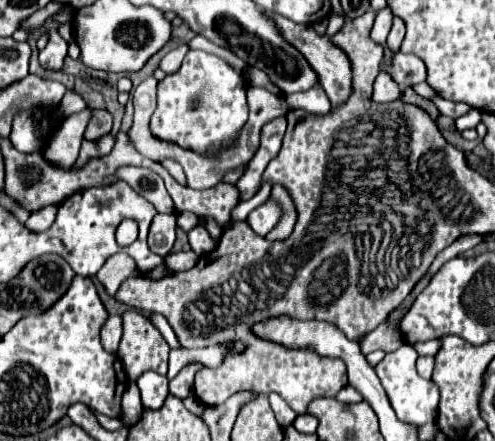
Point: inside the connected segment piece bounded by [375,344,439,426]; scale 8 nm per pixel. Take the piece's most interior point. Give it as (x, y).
(415, 400)

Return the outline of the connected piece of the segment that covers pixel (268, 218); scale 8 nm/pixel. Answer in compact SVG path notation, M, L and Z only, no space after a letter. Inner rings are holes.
M265 202L261 204L259 208L255 208L249 216L247 216L247 222L249 226L259 234L259 236L265 236L279 220L279 208L273 204L273 202Z

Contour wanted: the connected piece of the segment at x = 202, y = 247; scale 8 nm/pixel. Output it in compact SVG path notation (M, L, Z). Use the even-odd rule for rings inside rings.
M197 224L197 226L189 232L189 244L191 244L193 252L199 254L199 256L205 256L207 252L211 252L211 250L215 248L215 240L213 240L211 234L207 232L207 228L201 226L201 224Z

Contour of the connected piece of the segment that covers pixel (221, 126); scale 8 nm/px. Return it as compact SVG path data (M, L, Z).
M189 50L181 68L159 82L151 132L199 154L209 154L211 148L227 146L237 138L241 124L247 120L245 90L247 82L243 74L237 74L227 62L201 50Z

